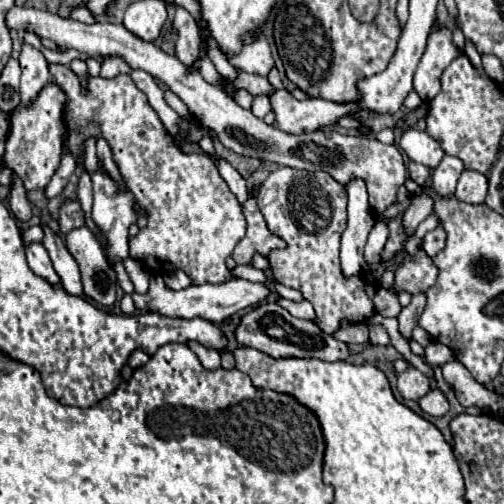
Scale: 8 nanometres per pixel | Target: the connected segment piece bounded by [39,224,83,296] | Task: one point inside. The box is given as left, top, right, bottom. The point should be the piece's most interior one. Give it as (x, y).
(65, 266)

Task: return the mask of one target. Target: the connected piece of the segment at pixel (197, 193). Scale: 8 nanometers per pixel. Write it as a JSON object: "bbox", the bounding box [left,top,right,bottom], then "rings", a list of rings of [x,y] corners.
{"bbox":[49,64,245,284],"rings":[[[49,64],[49,72],[51,72],[51,76],[53,76],[53,80],[65,90],[65,94],[67,94],[67,112],[65,112],[65,118],[67,118],[67,126],[69,126],[69,136],[67,136],[67,148],[71,150],[71,152],[77,152],[79,156],[83,156],[83,142],[85,142],[85,138],[87,136],[97,136],[99,132],[105,136],[105,140],[109,142],[109,146],[111,146],[111,152],[113,152],[113,160],[115,160],[115,164],[119,166],[119,172],[121,172],[121,176],[123,176],[123,180],[125,180],[125,184],[131,188],[131,192],[135,194],[135,198],[137,198],[137,202],[149,212],[149,218],[147,218],[147,228],[145,230],[141,230],[131,242],[129,242],[129,248],[131,248],[131,258],[133,260],[139,260],[151,274],[167,274],[167,272],[173,272],[173,270],[185,270],[191,278],[193,278],[193,284],[205,284],[205,282],[225,282],[225,280],[229,280],[229,270],[227,270],[227,266],[225,266],[225,258],[233,252],[233,248],[235,248],[235,244],[239,242],[239,240],[243,240],[243,236],[245,236],[245,218],[243,218],[243,212],[241,212],[241,206],[239,206],[239,202],[237,202],[237,198],[229,192],[229,188],[227,188],[227,184],[223,182],[223,178],[219,176],[219,172],[217,172],[217,166],[211,162],[211,158],[207,158],[205,154],[183,154],[177,146],[173,146],[173,138],[171,138],[171,134],[165,130],[165,126],[161,124],[161,120],[159,120],[159,116],[155,114],[155,110],[149,106],[149,102],[147,102],[147,96],[133,84],[133,80],[131,80],[131,76],[129,74],[119,74],[117,78],[111,78],[111,80],[105,80],[105,78],[89,78],[89,92],[87,94],[81,94],[81,86],[79,86],[79,80],[77,80],[77,76],[71,72],[71,68],[69,66],[61,66],[61,64]]]}

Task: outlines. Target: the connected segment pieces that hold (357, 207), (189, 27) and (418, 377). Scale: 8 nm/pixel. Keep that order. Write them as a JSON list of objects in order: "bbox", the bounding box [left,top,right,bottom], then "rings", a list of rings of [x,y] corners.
[{"bbox":[341,178,373,276],"rings":[[[351,178],[345,186],[349,194],[349,220],[347,230],[341,236],[341,268],[345,276],[361,274],[367,268],[363,258],[363,248],[373,228],[373,212],[367,202],[367,188],[365,180]]]},{"bbox":[173,6,199,66],"rings":[[[177,6],[177,14],[173,20],[173,28],[177,30],[177,46],[175,46],[175,56],[187,66],[187,64],[195,64],[195,60],[199,60],[199,28],[197,22],[193,20],[193,16]]]},{"bbox":[397,366,431,400],"rings":[[[409,366],[403,374],[399,374],[397,388],[405,400],[419,400],[431,390],[431,382],[423,372]]]}]

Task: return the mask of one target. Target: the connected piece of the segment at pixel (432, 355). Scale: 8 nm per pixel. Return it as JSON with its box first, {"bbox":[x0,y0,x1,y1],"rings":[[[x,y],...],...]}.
{"bbox":[425,342,454,366],"rings":[[[431,342],[425,348],[425,360],[431,366],[443,366],[445,363],[454,359],[454,354],[447,346],[439,344],[439,342]]]}

